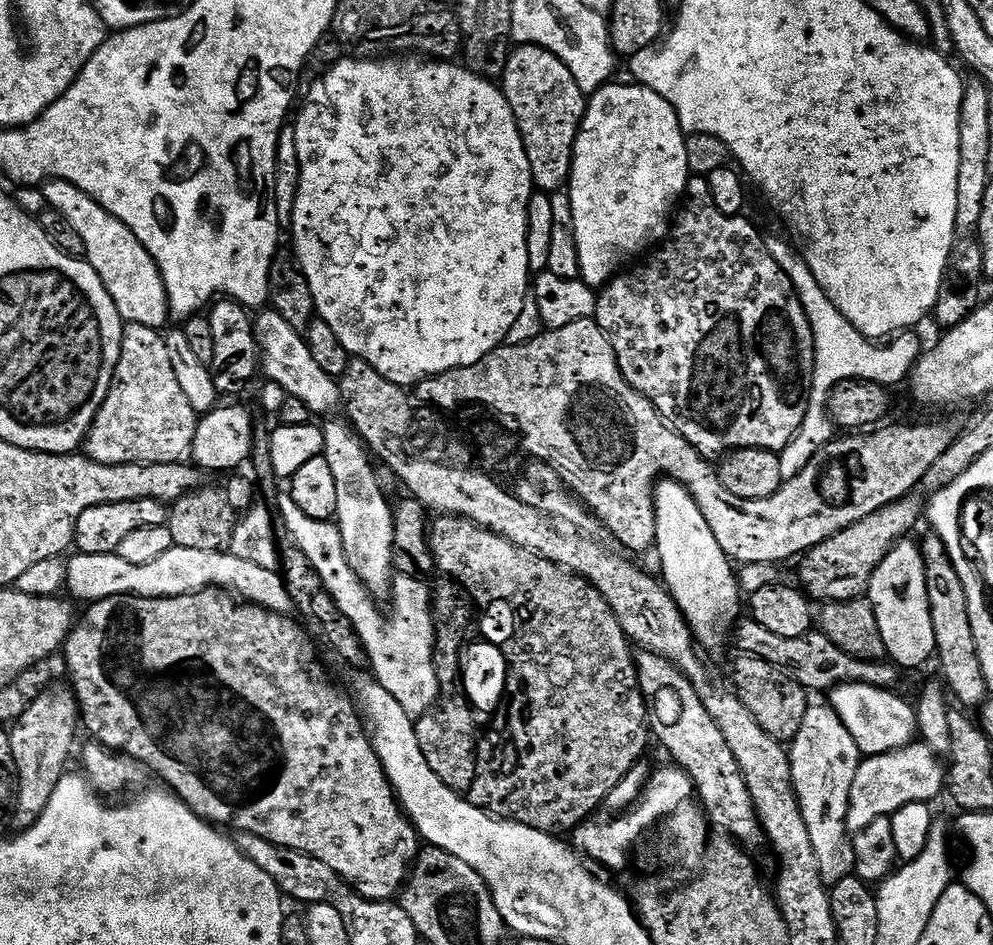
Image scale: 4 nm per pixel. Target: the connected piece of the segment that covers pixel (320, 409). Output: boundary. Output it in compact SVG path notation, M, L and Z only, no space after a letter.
M273 308L261 311L253 321L257 340L262 351L262 368L265 377L282 386L288 396L296 397L306 404L314 416L324 416L330 409L341 405L339 383L311 357L307 339L290 326L286 318Z

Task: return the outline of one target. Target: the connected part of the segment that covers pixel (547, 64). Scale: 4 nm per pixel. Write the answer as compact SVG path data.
M521 44L513 47L508 53L508 65L502 77L504 97L510 102L510 110L514 110L514 118L518 122L518 130L522 134L522 142L526 150L526 158L530 158L533 185L546 193L567 189L572 178L572 159L574 146L584 121L586 94L574 82L574 74L550 50L537 44Z

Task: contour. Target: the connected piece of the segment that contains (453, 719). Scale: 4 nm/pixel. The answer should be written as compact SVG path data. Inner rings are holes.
M441 515L433 524L431 521L430 543L436 582L450 584L452 588L456 588L462 598L462 606L468 606L466 627L470 629L472 626L478 626L478 628L485 626L487 630L484 630L484 636L486 636L486 640L482 640L484 644L528 644L528 654L522 658L520 666L512 668L512 676L508 680L508 690L502 694L495 694L495 687L488 688L487 697L480 699L478 710L473 711L468 706L460 709L458 705L454 704L451 706L448 716L442 718L440 707L436 706L419 717L415 721L418 746L422 746L422 754L426 754L426 762L430 762L430 770L434 770L434 774L438 774L440 781L447 788L461 793L464 799L469 800L474 806L478 806L494 816L506 820L516 820L520 824L530 825L534 829L542 829L544 832L565 834L564 832L569 831L568 833L571 833L591 817L588 815L599 804L603 805L607 801L614 786L618 786L618 782L622 782L622 778L626 778L626 774L630 774L632 767L645 759L644 751L648 748L648 740L650 741L650 713L640 689L633 645L630 643L628 635L622 630L618 618L614 618L614 610L610 610L606 598L589 580L583 580L582 577L566 571L565 568L559 568L557 564L542 558L536 552L519 548L517 544L511 544L506 538L493 532L487 532L482 526L464 520L461 516Z

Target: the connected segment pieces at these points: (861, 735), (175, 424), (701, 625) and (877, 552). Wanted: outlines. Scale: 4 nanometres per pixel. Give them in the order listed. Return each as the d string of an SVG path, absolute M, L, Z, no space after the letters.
M839 684L831 689L830 707L842 718L846 730L854 734L858 742L861 757L881 756L887 752L896 752L906 748L917 739L916 710L907 704L895 691L887 688L875 688L865 684Z
M128 324L125 327L116 379L113 380L106 402L100 408L96 422L82 445L88 459L99 464L165 464L183 461L191 453L198 413L194 406L190 406L189 399L174 375L168 341L160 335L157 329L150 326Z
M664 478L656 485L654 552L660 555L660 568L664 571L662 583L687 618L696 643L704 650L722 647L724 639L727 636L729 639L734 621L741 615L742 589L733 561L728 559L722 546L718 546L718 538L714 538L706 518L702 518L698 502L677 480Z
M909 494L896 503L887 504L885 508L854 522L854 526L826 538L821 544L814 545L812 551L803 557L804 565L800 568L799 583L803 591L813 601L820 600L819 602L861 599L867 593L872 576L886 558L886 554L890 554L892 549L909 535L908 531L922 520L925 512L925 501L920 501L916 494Z

